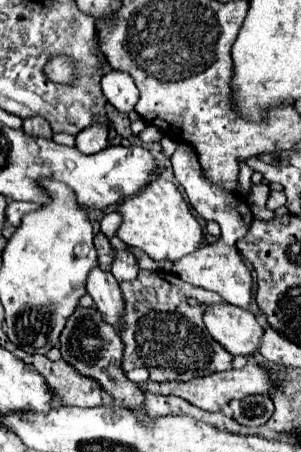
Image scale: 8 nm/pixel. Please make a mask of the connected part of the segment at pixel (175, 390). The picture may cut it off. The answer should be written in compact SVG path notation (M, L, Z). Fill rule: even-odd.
M248 362L242 370L228 370L228 372L214 372L214 374L208 374L208 376L202 376L202 378L194 378L194 380L188 380L188 382L152 382L152 380L146 380L142 384L138 384L138 388L146 394L166 394L166 396L178 396L178 398L184 398L186 402L194 404L196 408L202 408L206 412L218 412L220 408L224 408L228 404L228 400L234 400L234 398L244 398L244 396L250 396L250 394L268 394L268 392L274 392L274 384L270 380L270 374Z

